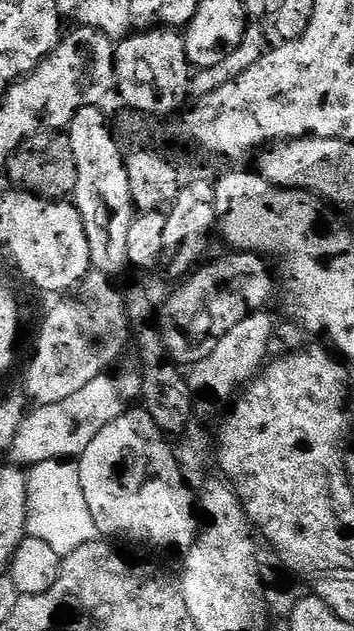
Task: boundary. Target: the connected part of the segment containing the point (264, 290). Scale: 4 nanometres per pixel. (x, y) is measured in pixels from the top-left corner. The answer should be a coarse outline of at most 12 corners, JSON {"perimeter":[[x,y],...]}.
{"perimeter":[[231,250],[158,309],[166,355],[196,364],[271,296],[268,261]]}

